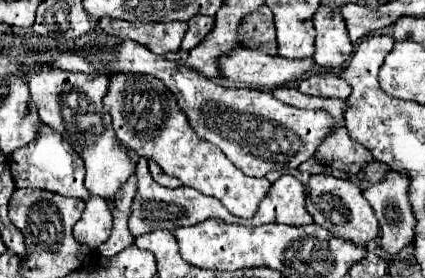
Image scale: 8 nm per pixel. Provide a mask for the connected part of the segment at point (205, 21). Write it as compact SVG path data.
M193 16L189 22L187 22L187 34L185 34L185 38L183 38L183 44L181 44L181 48L183 50L191 50L193 46L197 46L207 34L209 34L209 30L213 28L213 22L215 22L215 18L213 16Z

